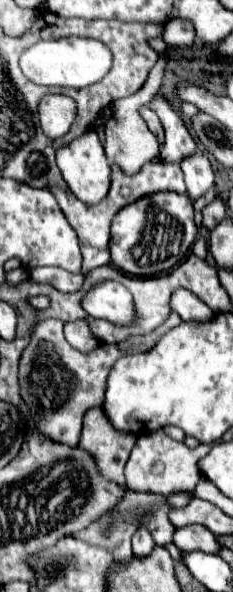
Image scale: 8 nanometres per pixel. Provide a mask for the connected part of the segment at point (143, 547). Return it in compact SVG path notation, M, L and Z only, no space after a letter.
M140 526L136 530L136 536L132 536L132 552L134 552L134 558L140 558L140 556L146 556L152 552L154 548L154 538L150 536L148 528L146 526Z

